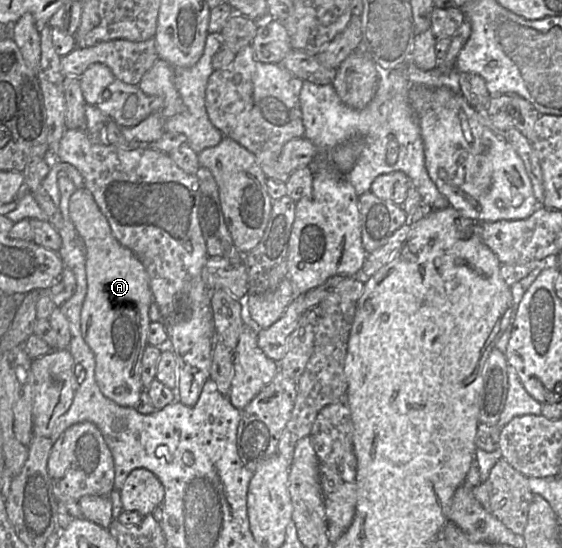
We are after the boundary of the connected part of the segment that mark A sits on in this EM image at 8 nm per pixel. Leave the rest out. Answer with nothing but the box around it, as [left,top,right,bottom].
[69,188,153,408]

